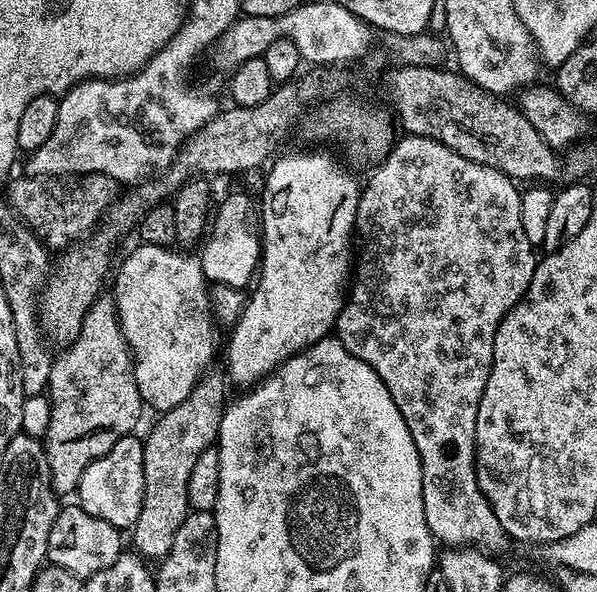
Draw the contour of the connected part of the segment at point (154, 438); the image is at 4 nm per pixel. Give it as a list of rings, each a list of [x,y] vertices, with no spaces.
[[[205,373],[194,384],[190,396],[174,408],[163,411],[157,417],[153,430],[144,444],[144,496],[142,512],[138,512],[136,525],[131,527],[135,553],[141,559],[159,560],[168,555],[174,544],[182,520],[190,512],[186,488],[190,485],[190,472],[202,452],[213,449],[220,437],[220,425],[224,407],[229,401],[229,383],[225,375]]]

